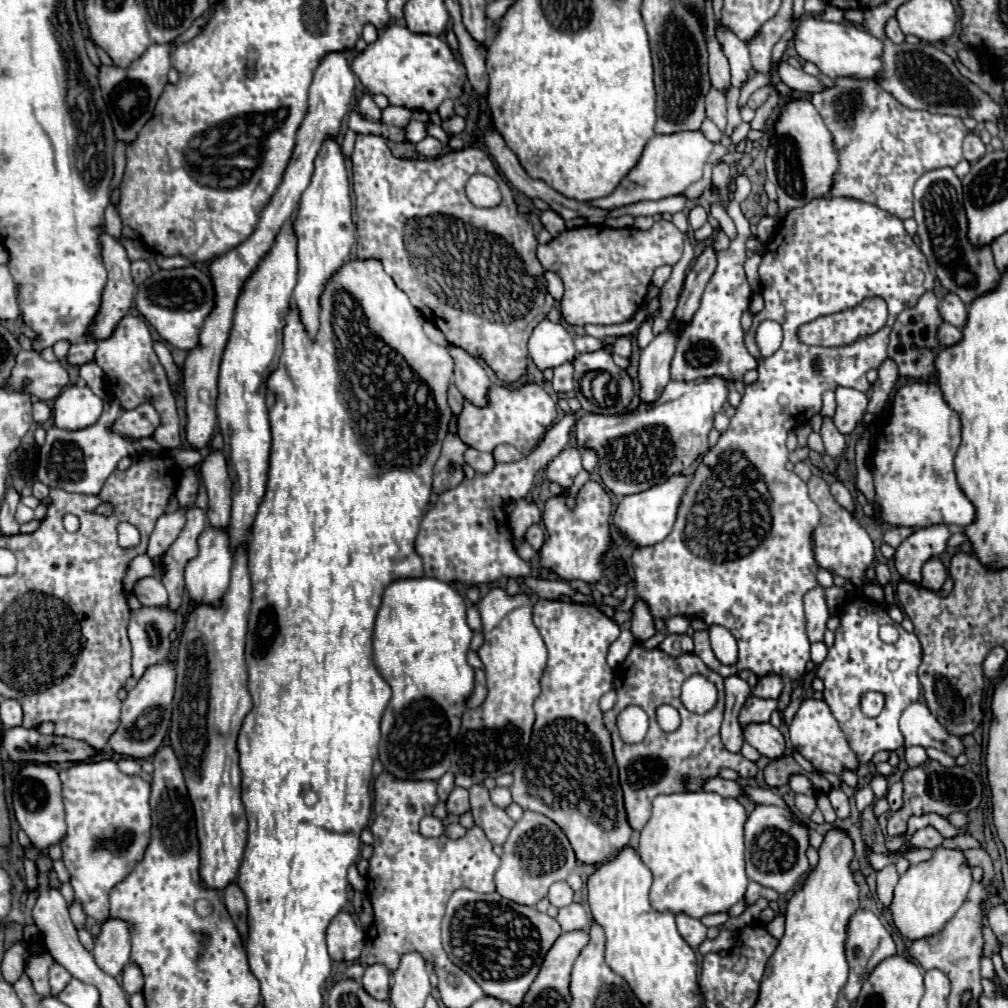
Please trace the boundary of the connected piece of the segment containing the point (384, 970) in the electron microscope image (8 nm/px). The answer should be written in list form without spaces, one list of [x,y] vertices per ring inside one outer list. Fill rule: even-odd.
[[[376,963],[376,965],[368,965],[366,973],[362,977],[362,985],[364,989],[374,997],[374,999],[388,999],[390,995],[390,971],[388,967]]]

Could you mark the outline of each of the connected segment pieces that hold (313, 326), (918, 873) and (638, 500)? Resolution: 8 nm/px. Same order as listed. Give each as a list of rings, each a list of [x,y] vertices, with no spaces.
[[[336,137],[324,139],[314,161],[314,175],[308,189],[302,193],[300,207],[294,217],[294,233],[298,239],[298,283],[294,287],[294,303],[300,311],[302,323],[314,337],[318,331],[318,299],[330,275],[350,257],[356,227],[352,223],[352,199],[342,147]]]
[[[936,847],[932,859],[912,865],[900,877],[890,907],[894,925],[900,929],[902,935],[906,935],[912,941],[938,933],[960,909],[960,905],[968,895],[970,885],[972,885],[972,867],[964,859],[964,851]]]
[[[672,475],[668,481],[656,485],[656,487],[650,487],[642,493],[636,493],[636,495],[628,495],[620,501],[616,513],[614,513],[614,525],[638,547],[644,547],[644,545],[654,545],[654,543],[660,543],[664,541],[672,527],[674,527],[674,521],[676,521],[676,511],[680,507],[680,499],[684,497],[684,491],[688,489],[688,483],[690,483],[690,477],[686,475]]]

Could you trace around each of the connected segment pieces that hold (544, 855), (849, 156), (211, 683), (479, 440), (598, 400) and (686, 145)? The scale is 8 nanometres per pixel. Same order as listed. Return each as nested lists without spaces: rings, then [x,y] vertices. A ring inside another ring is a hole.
[[[524,811],[524,817],[516,821],[502,849],[502,863],[494,875],[496,893],[520,905],[536,905],[548,895],[552,883],[566,879],[576,867],[576,855],[568,837],[554,821],[534,811]]]
[[[834,79],[832,87],[812,93],[812,105],[818,109],[828,131],[832,133],[832,141],[838,153],[838,169],[832,177],[830,189],[834,197],[850,197],[872,203],[904,221],[912,217],[912,189],[920,175],[938,167],[956,167],[964,159],[962,141],[970,129],[962,123],[962,119],[956,119],[954,115],[912,111],[898,103],[890,93],[886,93],[876,79]]]
[[[236,549],[234,555],[234,563],[232,563],[232,581],[230,587],[222,599],[222,605],[210,607],[210,605],[198,605],[190,617],[188,623],[182,631],[182,639],[180,639],[180,647],[178,647],[178,655],[176,655],[176,693],[174,693],[174,711],[172,711],[172,725],[170,725],[170,745],[174,747],[180,765],[182,765],[182,773],[186,779],[186,787],[188,787],[188,795],[194,807],[194,817],[196,817],[196,833],[198,833],[198,843],[200,843],[200,883],[208,889],[216,889],[220,891],[220,887],[228,887],[228,883],[234,883],[238,877],[238,869],[242,863],[242,851],[246,847],[246,829],[248,829],[248,821],[244,815],[244,805],[240,803],[240,755],[236,751],[236,735],[240,733],[240,727],[244,723],[244,715],[248,715],[248,711],[252,709],[252,697],[248,695],[248,669],[246,669],[246,661],[244,661],[244,643],[246,643],[246,623],[248,623],[248,613],[250,613],[250,573],[248,573],[248,557],[246,557],[246,549]]]
[[[526,383],[522,387],[492,385],[484,407],[476,407],[464,399],[462,413],[458,415],[458,435],[462,443],[478,451],[494,451],[494,447],[506,443],[516,447],[522,455],[528,455],[540,443],[546,429],[556,421],[556,411],[556,403],[538,383]]]
[[[590,351],[590,353],[580,353],[572,359],[574,365],[574,383],[576,383],[576,397],[582,403],[584,411],[590,413],[600,413],[600,415],[616,415],[622,413],[626,409],[626,405],[630,403],[634,389],[632,389],[632,379],[628,377],[628,373],[620,367],[616,367],[616,363],[612,361],[612,357],[604,351]],[[584,375],[588,375],[590,379],[590,391],[584,391],[586,387],[582,387]]]
[[[684,131],[674,135],[654,135],[644,147],[642,157],[634,169],[622,179],[612,195],[590,201],[592,207],[604,207],[606,211],[614,207],[624,207],[640,201],[658,201],[670,195],[680,195],[688,185],[696,183],[702,177],[702,169],[708,161],[712,143],[700,131]]]

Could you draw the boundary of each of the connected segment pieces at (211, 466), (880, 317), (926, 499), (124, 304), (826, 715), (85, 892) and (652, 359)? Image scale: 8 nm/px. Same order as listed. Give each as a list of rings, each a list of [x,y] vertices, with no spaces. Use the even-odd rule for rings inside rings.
[[[220,451],[210,453],[200,465],[200,477],[208,491],[208,525],[214,529],[226,529],[230,523],[230,477],[226,471],[226,459]]]
[[[872,297],[872,299],[864,299],[860,305],[834,313],[834,315],[826,315],[826,317],[818,317],[816,321],[810,321],[806,325],[800,327],[800,341],[808,343],[808,345],[822,345],[822,347],[844,347],[844,345],[852,345],[856,339],[862,339],[864,335],[874,335],[878,333],[884,323],[886,323],[888,311],[886,311],[886,303],[880,297]]]
[[[914,381],[896,391],[890,421],[878,433],[874,453],[868,459],[876,487],[876,505],[884,523],[912,529],[938,523],[960,527],[974,523],[976,507],[962,493],[954,471],[958,445],[960,417],[948,405],[936,383]]]
[[[102,231],[102,233],[100,233],[100,249],[102,249],[104,267],[106,267],[106,271],[108,271],[108,283],[106,283],[104,293],[102,293],[100,309],[98,309],[92,325],[88,327],[88,335],[90,335],[92,339],[96,339],[96,341],[108,339],[108,337],[112,335],[112,331],[116,329],[116,323],[120,323],[120,319],[130,313],[132,297],[134,297],[134,291],[136,291],[136,285],[134,285],[132,275],[130,275],[130,259],[128,259],[128,255],[126,255],[126,249],[120,245],[120,241],[114,239],[110,233]]]
[[[804,699],[804,703],[796,711],[796,715],[794,715],[788,729],[790,729],[790,741],[796,747],[796,751],[804,759],[808,759],[816,769],[830,771],[830,773],[836,773],[836,775],[840,775],[844,767],[856,771],[858,759],[852,753],[852,749],[848,747],[848,741],[846,741],[842,729],[838,727],[838,721],[834,719],[834,715],[832,715],[830,707],[826,705],[826,701]]]
[[[114,759],[78,761],[62,769],[60,779],[68,825],[60,841],[62,861],[84,913],[104,921],[110,915],[110,889],[132,873],[150,843],[150,783],[138,775],[124,775]]]
[[[670,323],[670,327],[662,335],[656,335],[640,353],[640,403],[654,403],[670,381],[670,361],[676,347],[674,329],[676,325]]]

